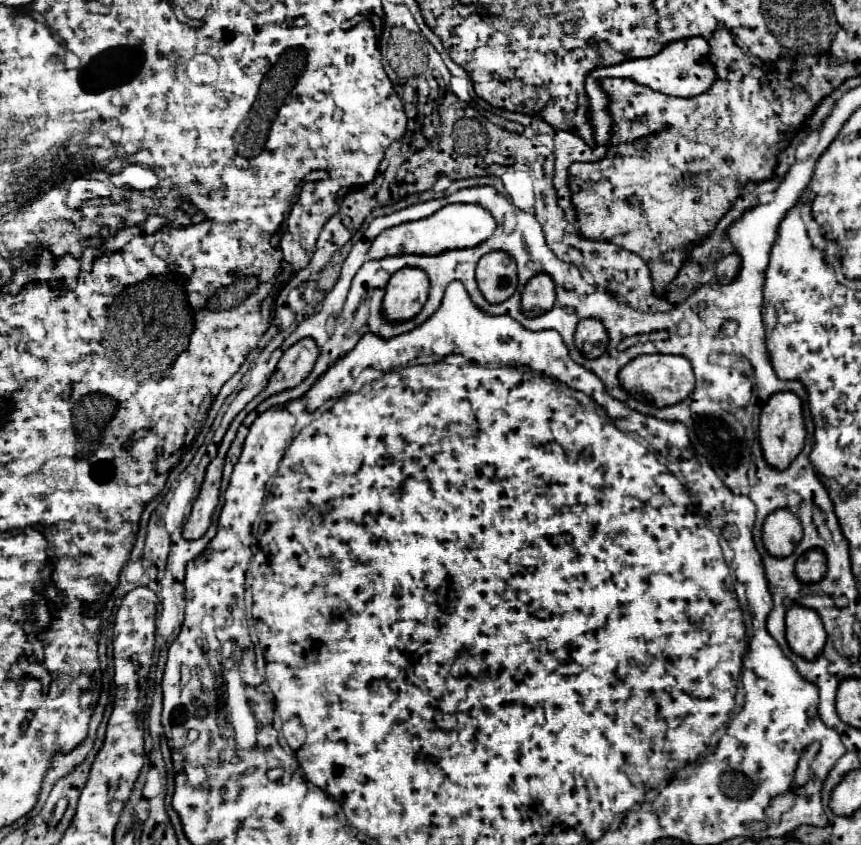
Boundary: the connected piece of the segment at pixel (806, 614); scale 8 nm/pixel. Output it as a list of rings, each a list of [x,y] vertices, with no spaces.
[[[792,605],[786,613],[786,639],[790,649],[812,661],[820,655],[826,643],[824,625],[814,609],[806,609],[800,605]]]

